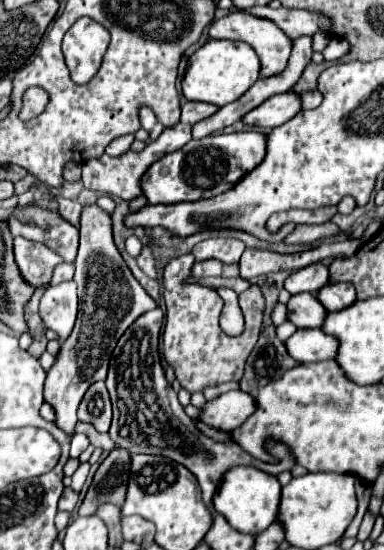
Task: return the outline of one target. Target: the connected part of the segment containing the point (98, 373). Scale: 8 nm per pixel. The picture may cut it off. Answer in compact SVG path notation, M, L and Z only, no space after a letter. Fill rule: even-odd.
M97 204L83 206L81 228L79 228L79 252L77 252L77 258L73 264L75 264L75 278L73 280L77 282L77 290L79 290L79 316L77 316L77 322L75 322L71 336L63 342L61 352L59 352L55 364L51 366L51 370L47 372L47 380L45 380L45 402L51 404L55 410L55 416L57 416L55 424L63 432L67 432L69 436L73 436L73 430L77 424L77 408L79 408L83 394L87 392L87 388L93 382L105 380L109 358L113 354L117 340L143 312L157 308L155 300L141 288L141 284L135 280L135 276L127 268L125 260L121 258L119 250L115 248L113 234L111 234L111 216L105 210L101 210Z

